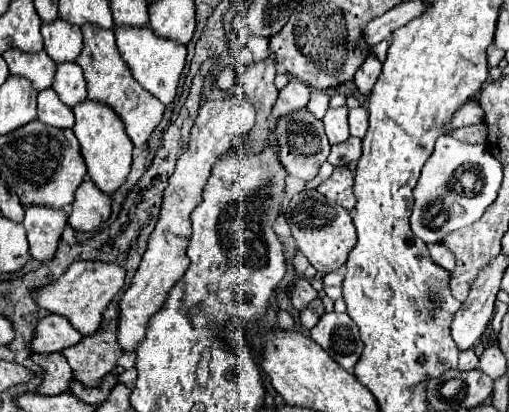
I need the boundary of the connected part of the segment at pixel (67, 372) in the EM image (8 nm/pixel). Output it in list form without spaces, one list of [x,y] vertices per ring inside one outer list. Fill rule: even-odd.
[[[35,353],[33,361],[45,369],[45,379],[37,389],[37,393],[59,395],[69,389],[73,377],[71,377],[71,367],[67,365],[63,353]]]

